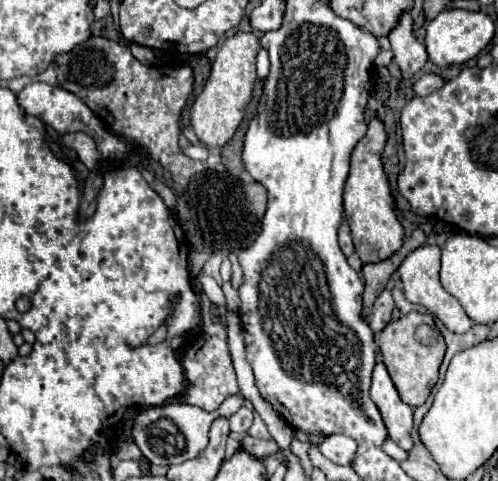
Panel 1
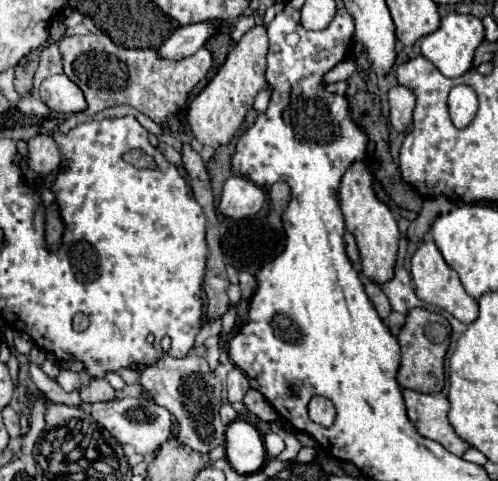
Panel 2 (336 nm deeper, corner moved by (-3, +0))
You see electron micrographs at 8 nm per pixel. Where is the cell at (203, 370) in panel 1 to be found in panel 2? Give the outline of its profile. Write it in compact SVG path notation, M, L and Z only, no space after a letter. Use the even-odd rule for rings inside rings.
M165 356L159 362L159 376L153 366L141 370L139 384L153 396L159 406L167 406L167 410L179 420L179 440L191 446L195 452L207 454L213 448L225 442L225 424L219 418L221 408L221 382L209 370L205 358L185 356L185 358L171 358ZM159 382L159 390L157 388Z

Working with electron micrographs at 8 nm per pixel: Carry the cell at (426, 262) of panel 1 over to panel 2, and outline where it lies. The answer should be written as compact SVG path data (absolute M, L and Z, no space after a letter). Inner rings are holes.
M423 240L419 244L417 252L411 258L411 276L413 276L415 292L417 292L417 298L419 300L429 302L429 304L435 304L435 306L447 310L449 314L453 314L463 324L471 324L479 316L477 300L471 298L465 292L465 288L463 288L457 272L447 266L447 262L443 260L443 256L441 256L441 252L439 252L439 248L435 246L433 240Z

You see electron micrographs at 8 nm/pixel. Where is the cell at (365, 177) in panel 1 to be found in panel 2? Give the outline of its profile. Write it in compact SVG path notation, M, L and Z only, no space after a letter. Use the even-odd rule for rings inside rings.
M363 162L353 164L345 172L341 180L341 188L339 188L339 202L341 202L345 226L357 240L363 274L377 284L385 284L385 280L393 276L393 268L397 260L397 244L399 244L401 234L399 234L399 228L391 210L383 202L377 200L371 188L371 174Z

